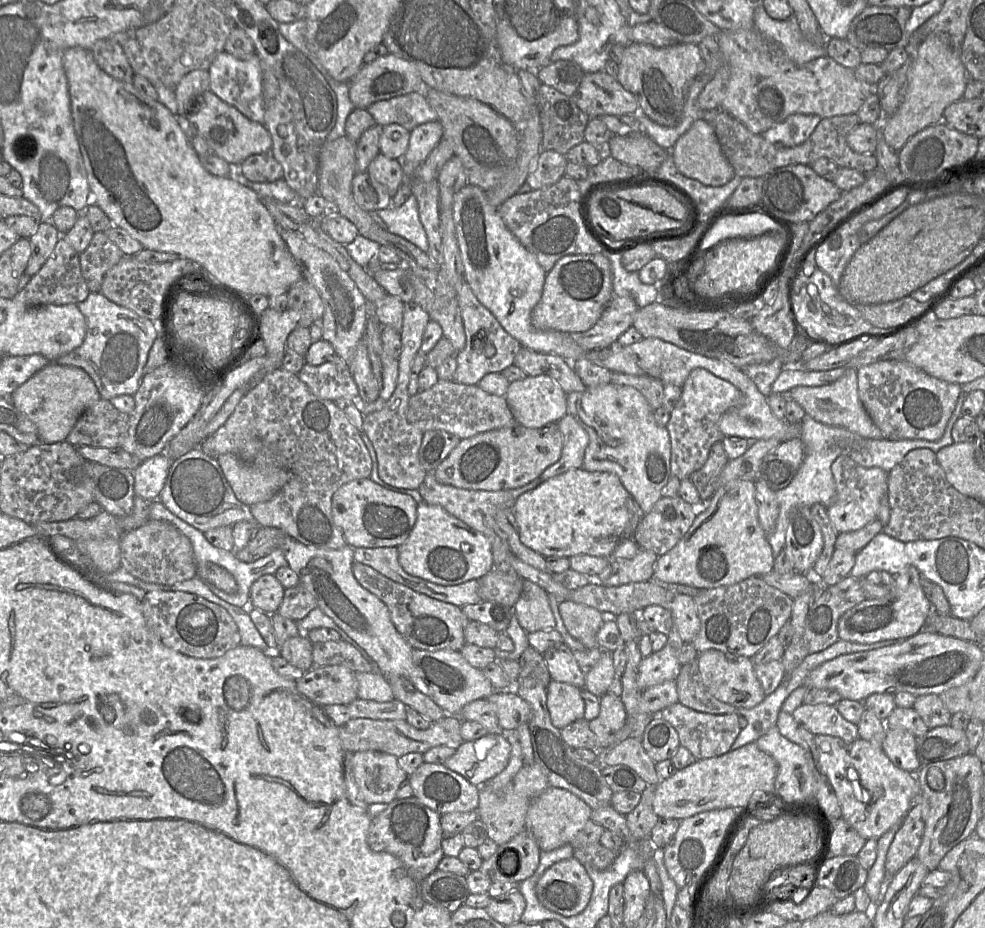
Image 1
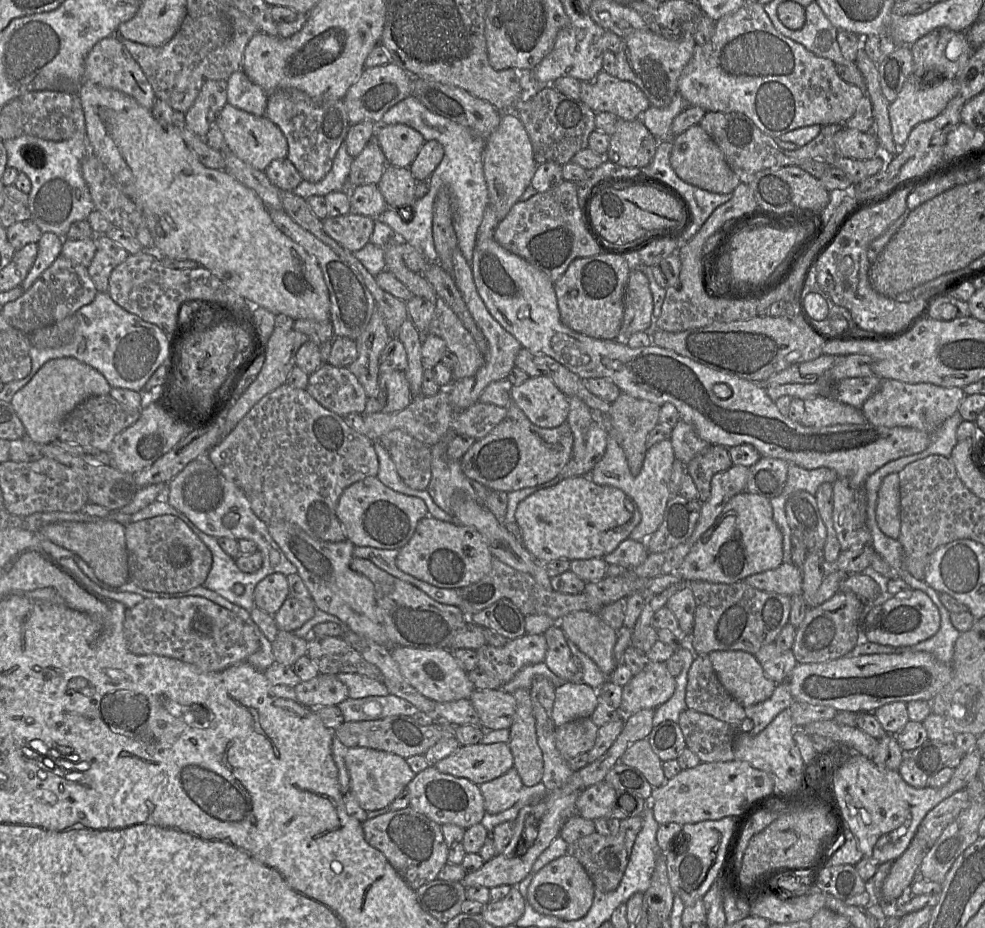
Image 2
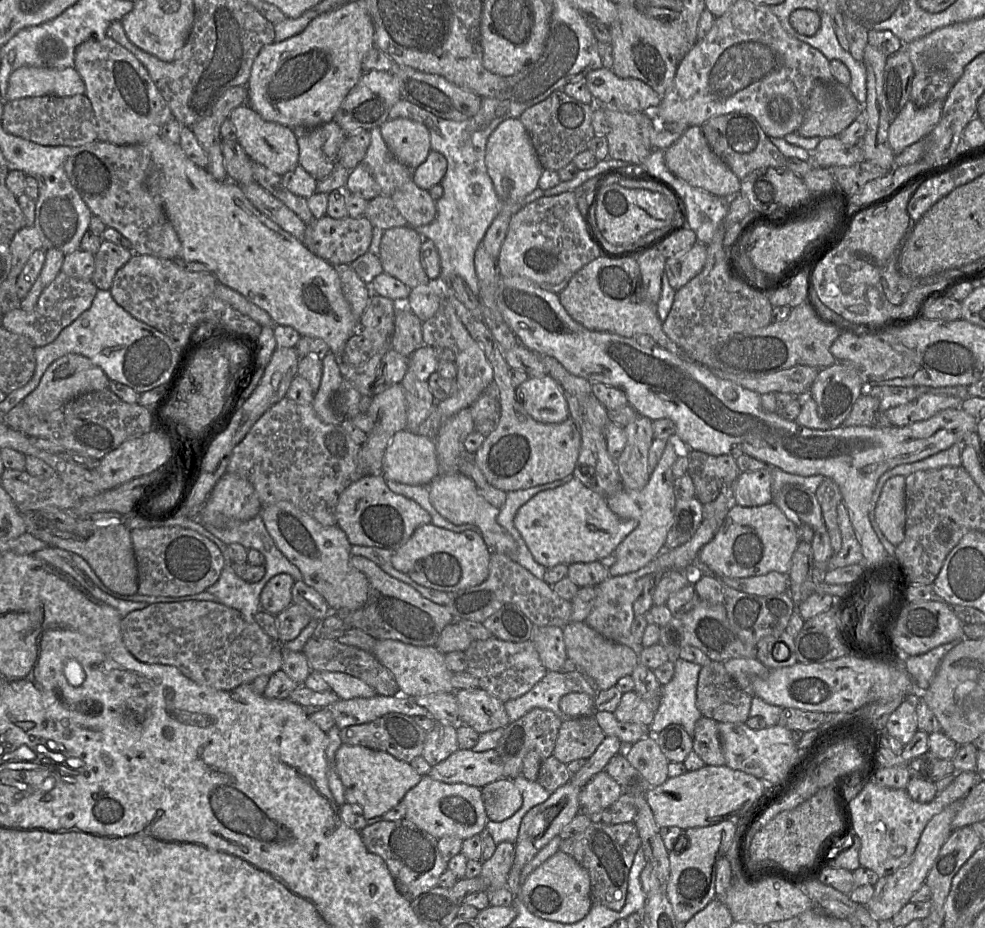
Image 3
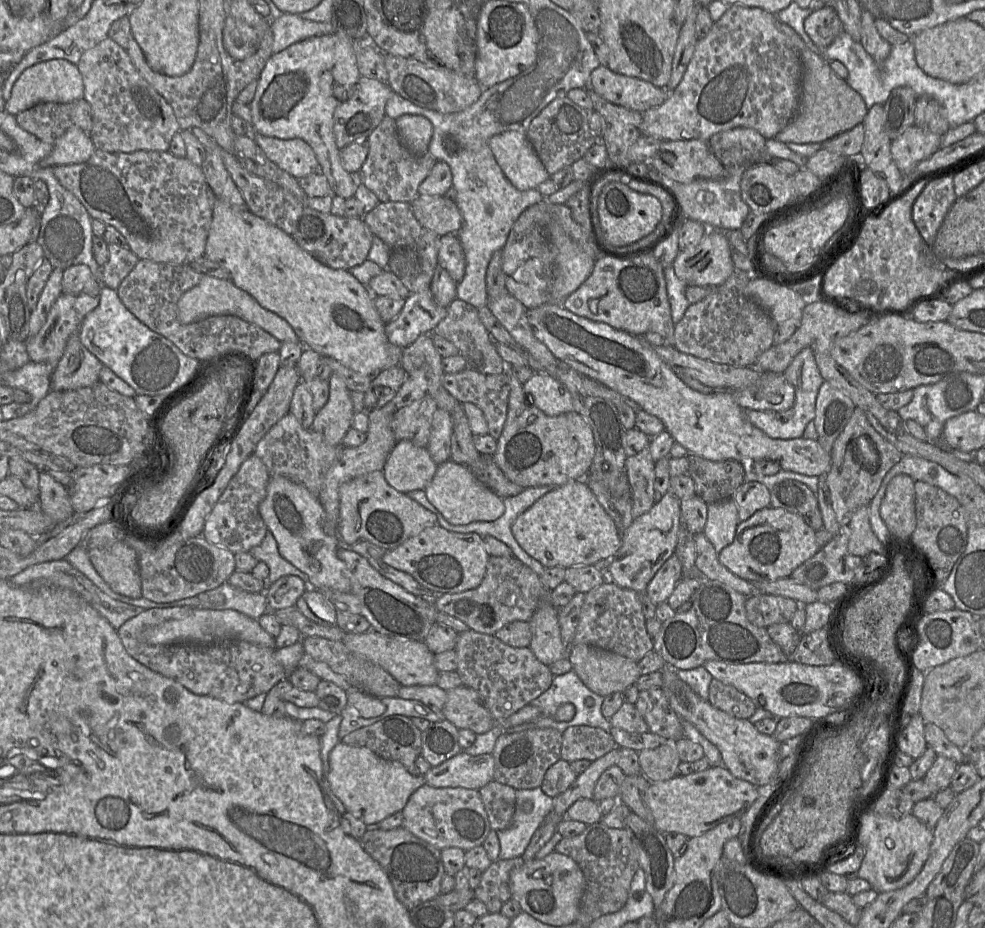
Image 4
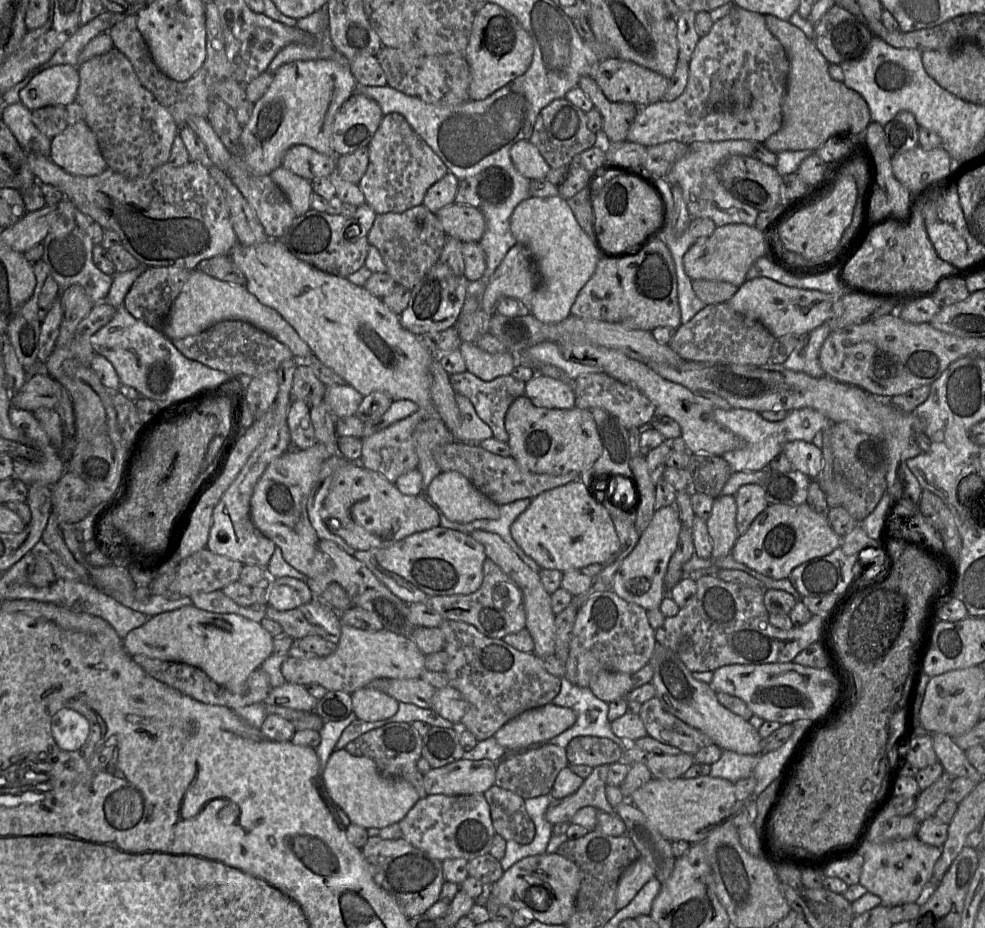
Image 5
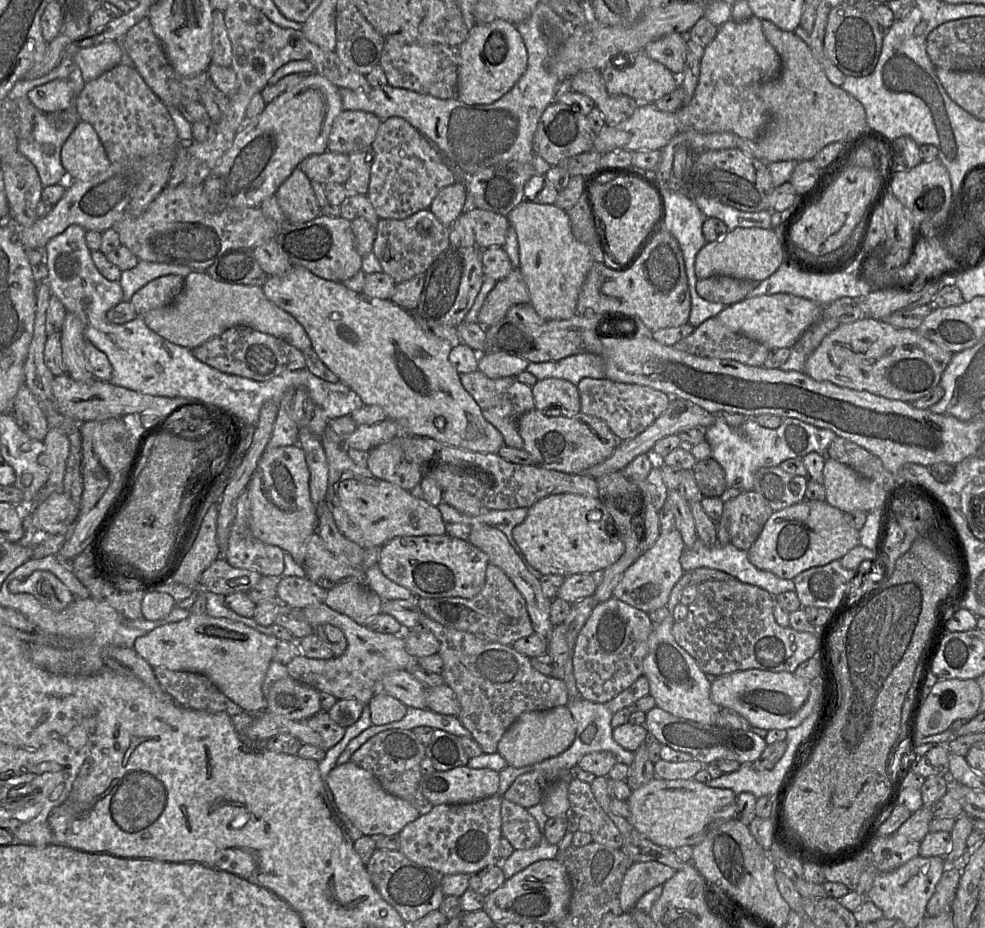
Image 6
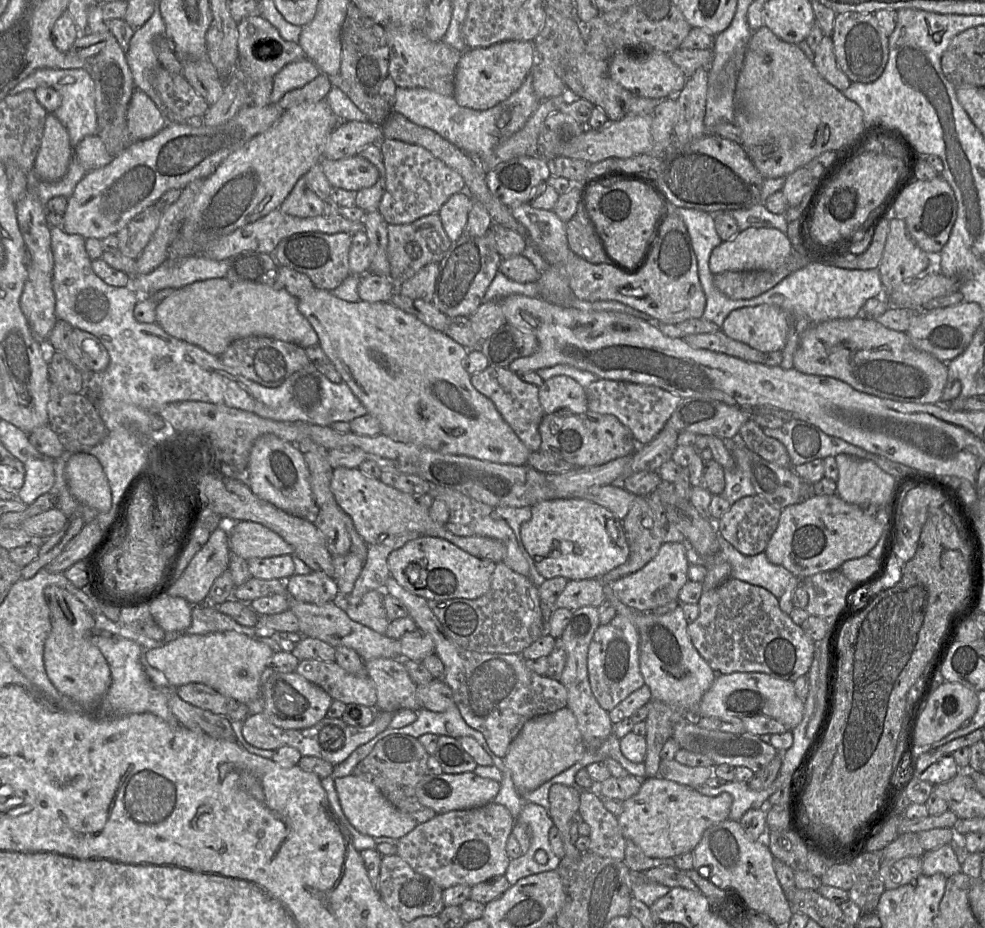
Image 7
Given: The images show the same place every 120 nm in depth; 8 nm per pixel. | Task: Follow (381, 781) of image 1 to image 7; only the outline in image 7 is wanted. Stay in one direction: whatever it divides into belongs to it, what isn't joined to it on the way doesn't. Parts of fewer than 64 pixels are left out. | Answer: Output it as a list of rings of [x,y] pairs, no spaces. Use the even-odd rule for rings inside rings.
[[[354,774],[337,778],[334,784],[346,817],[362,834],[400,839],[418,824],[415,819],[396,808],[374,784]]]

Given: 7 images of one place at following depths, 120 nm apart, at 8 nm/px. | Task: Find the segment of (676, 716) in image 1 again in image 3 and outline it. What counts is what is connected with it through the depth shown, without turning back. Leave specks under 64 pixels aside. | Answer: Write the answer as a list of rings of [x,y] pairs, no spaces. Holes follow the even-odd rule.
[[[702,716],[695,724],[693,734],[693,751],[706,765],[726,765],[724,752],[718,733],[719,722]]]

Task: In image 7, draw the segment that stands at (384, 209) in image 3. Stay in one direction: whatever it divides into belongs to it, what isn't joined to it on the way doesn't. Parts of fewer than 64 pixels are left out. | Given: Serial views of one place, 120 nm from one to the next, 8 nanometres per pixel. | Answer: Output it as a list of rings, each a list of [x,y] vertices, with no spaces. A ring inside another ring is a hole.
[[[433,213],[409,224],[388,225],[387,257],[390,264],[388,278],[400,285],[413,277],[426,265],[439,262],[451,247],[452,241],[447,236],[438,213]]]

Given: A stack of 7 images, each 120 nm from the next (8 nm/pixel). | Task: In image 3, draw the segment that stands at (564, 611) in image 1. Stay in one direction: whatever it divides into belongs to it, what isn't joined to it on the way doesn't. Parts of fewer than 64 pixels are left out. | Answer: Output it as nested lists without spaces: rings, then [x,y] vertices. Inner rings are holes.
[[[569,622],[563,627],[563,637],[568,658],[576,664],[578,671],[595,681],[598,690],[615,686],[620,678],[631,675],[639,663],[639,651],[604,638],[585,622]]]

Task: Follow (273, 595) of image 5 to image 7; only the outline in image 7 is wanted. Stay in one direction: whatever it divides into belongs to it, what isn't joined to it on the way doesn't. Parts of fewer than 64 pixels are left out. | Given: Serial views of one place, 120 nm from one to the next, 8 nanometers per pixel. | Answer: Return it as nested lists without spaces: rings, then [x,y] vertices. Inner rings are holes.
[[[322,572],[294,574],[285,581],[285,586],[291,599],[316,605],[333,601],[338,594],[334,579]]]

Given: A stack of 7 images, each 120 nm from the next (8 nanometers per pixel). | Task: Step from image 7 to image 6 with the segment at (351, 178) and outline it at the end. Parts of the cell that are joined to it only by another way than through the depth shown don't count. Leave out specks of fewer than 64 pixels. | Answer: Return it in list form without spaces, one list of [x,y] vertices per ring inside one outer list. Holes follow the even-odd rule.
[[[325,151],[305,158],[298,166],[311,181],[322,185],[338,183],[344,185],[350,176],[349,156]]]

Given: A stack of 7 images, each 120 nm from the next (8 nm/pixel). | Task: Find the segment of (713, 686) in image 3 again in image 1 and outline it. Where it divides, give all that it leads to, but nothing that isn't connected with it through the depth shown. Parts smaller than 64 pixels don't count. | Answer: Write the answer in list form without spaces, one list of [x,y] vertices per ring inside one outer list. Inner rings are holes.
[[[698,657],[681,666],[676,682],[679,702],[686,707],[716,715],[737,713],[735,706],[720,701],[708,692],[700,675]]]

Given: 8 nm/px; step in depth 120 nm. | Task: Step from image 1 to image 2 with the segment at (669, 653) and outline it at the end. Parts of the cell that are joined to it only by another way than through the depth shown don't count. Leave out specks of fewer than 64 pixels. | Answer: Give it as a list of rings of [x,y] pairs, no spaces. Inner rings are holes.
[[[650,661],[623,686],[619,710],[630,716],[643,709],[656,709],[672,697],[675,689],[676,677],[668,672],[666,664]]]

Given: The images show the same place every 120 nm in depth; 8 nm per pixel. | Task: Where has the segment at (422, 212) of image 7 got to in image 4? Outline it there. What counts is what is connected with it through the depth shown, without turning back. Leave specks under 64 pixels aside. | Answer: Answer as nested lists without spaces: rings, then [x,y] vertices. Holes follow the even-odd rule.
[[[387,115],[367,140],[369,152],[357,175],[358,182],[372,191],[379,199],[379,202],[411,203],[418,197],[420,184],[429,175],[437,160],[430,154],[423,156],[412,154],[403,145],[397,134],[395,119]]]

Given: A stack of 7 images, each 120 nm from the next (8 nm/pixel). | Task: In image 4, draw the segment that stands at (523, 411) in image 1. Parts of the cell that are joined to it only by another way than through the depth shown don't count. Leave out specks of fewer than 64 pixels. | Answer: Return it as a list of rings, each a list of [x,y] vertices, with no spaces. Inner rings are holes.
[[[534,372],[523,384],[526,402],[534,405],[547,416],[558,416],[574,411],[569,390],[557,379],[544,373]]]

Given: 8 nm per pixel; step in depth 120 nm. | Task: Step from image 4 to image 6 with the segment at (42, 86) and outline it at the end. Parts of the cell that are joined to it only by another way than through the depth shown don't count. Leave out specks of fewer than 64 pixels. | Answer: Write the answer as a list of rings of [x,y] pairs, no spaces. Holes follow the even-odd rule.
[[[53,80],[27,93],[28,99],[45,114],[60,112],[74,106],[74,91],[67,80]]]

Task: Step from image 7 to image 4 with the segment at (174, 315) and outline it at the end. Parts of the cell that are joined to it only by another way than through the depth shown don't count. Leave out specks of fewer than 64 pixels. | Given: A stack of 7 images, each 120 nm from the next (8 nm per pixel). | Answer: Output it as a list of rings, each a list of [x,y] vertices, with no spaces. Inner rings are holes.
[[[204,275],[196,286],[186,291],[178,300],[177,316],[181,323],[190,324],[217,315],[237,316],[260,327],[280,342],[300,342],[287,321],[263,308],[250,294],[238,288],[231,280]]]

